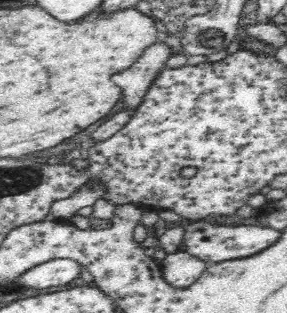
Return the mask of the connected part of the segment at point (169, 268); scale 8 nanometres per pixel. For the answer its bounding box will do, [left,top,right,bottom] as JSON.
[159,251,206,289]

